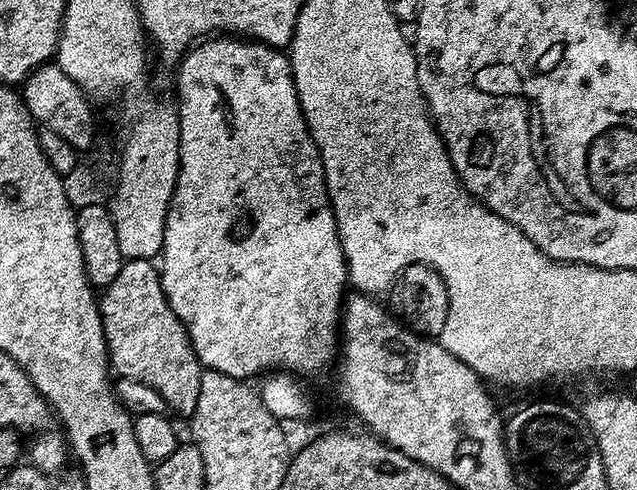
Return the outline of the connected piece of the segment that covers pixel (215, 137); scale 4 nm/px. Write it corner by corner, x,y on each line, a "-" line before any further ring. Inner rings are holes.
209,36
190,46
181,55
175,69
175,109
181,133
181,163
173,199
165,217
165,239
159,255
159,273
163,292
175,316
185,326
197,359
206,370
223,372
227,376
246,380
253,380
256,374
263,376
274,370
288,372
294,376
306,376
305,374
317,374
329,365
332,367
339,358
339,331
343,303
347,297
349,272
339,240
333,206
329,202
329,189
325,183
321,154
313,143
313,137
309,135
309,125
305,122
305,114
301,110
297,89
293,83
293,70
289,67
288,53
282,52
276,46
242,40
237,36

